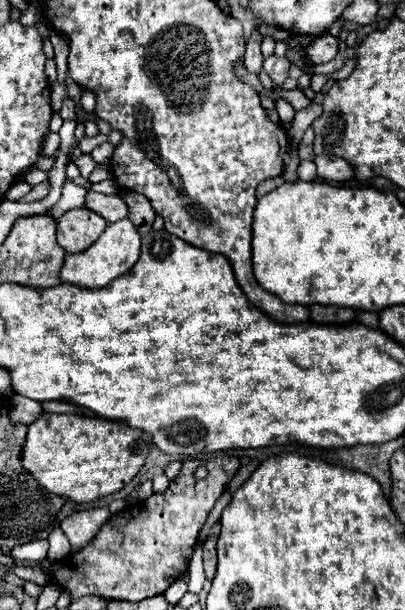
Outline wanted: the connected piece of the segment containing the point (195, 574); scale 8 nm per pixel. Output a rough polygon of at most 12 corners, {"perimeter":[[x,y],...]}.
{"perimeter":[[195,547],[188,572],[188,590],[199,594],[206,580],[203,549]]}

